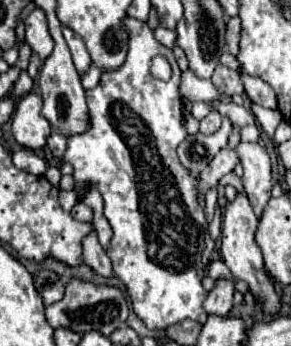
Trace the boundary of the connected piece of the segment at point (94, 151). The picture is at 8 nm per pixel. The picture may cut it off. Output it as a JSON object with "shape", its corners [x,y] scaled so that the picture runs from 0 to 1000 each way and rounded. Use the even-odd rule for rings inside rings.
{"shape":[[[426,49],[419,61],[440,84],[440,159],[419,194],[357,205],[344,246],[296,263],[296,298],[309,309],[309,379],[296,390],[241,390],[220,465],[254,483],[261,552],[275,558],[289,535],[323,529],[357,569],[357,627],[392,662],[392,685],[371,714],[371,743],[385,754],[392,789],[433,824],[454,893],[515,951],[570,951],[632,922],[667,922],[701,934],[708,899],[694,887],[708,864],[708,835],[694,829],[701,777],[722,754],[735,697],[715,714],[715,645],[701,633],[701,604],[674,581],[674,517],[619,477],[605,425],[639,402],[625,275],[619,275],[619,199],[591,159],[591,142],[550,130],[529,113],[522,84],[474,55]],[[536,159],[557,159],[584,194],[584,234],[550,234],[522,223],[515,188]]]}

